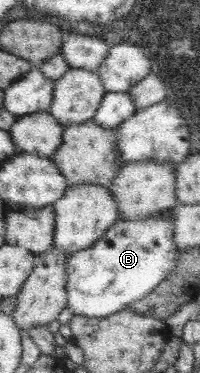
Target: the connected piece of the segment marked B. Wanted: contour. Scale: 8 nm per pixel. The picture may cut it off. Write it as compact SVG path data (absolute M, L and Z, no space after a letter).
M171 211L151 219L120 219L93 247L67 257L67 307L75 315L106 318L146 299L178 267L174 238Z

